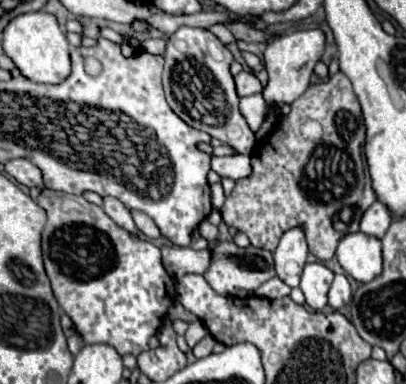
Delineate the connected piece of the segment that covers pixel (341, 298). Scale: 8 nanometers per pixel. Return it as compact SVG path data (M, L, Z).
M336 274L332 286L330 286L330 292L328 292L328 304L336 310L340 310L342 306L346 306L348 302L352 300L352 288L350 288L350 282L344 274Z

